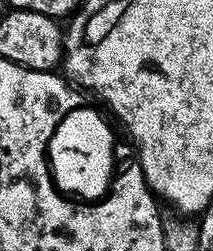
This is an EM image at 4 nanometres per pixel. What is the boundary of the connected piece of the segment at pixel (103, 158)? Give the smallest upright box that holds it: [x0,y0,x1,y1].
[40,106,138,208]

